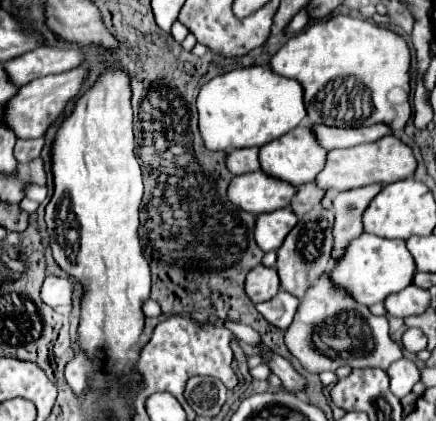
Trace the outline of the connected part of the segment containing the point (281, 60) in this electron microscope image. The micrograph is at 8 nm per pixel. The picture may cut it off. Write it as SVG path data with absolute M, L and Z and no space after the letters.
M333 16L329 20L311 22L303 32L293 36L269 62L271 70L279 76L289 76L299 80L305 90L307 118L313 124L339 126L339 128L359 128L373 124L387 124L393 132L403 130L411 116L409 106L409 68L411 54L401 36L387 28L379 28L371 20Z

